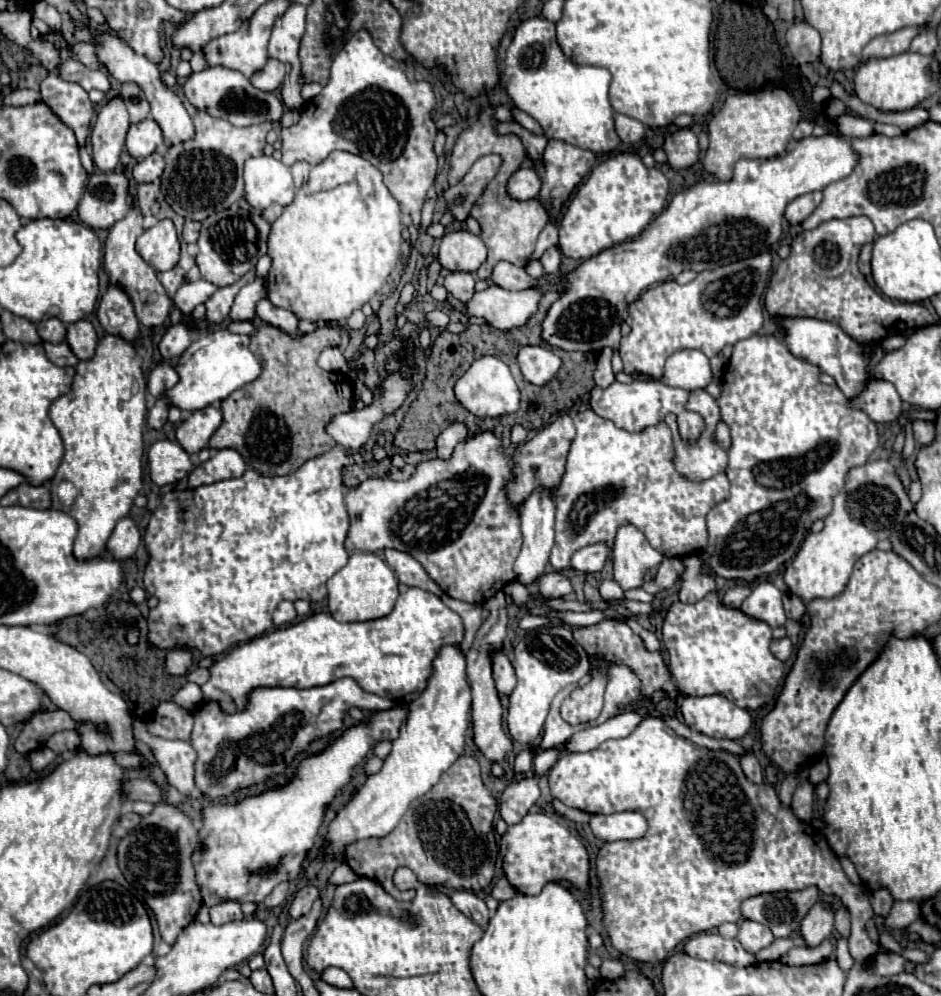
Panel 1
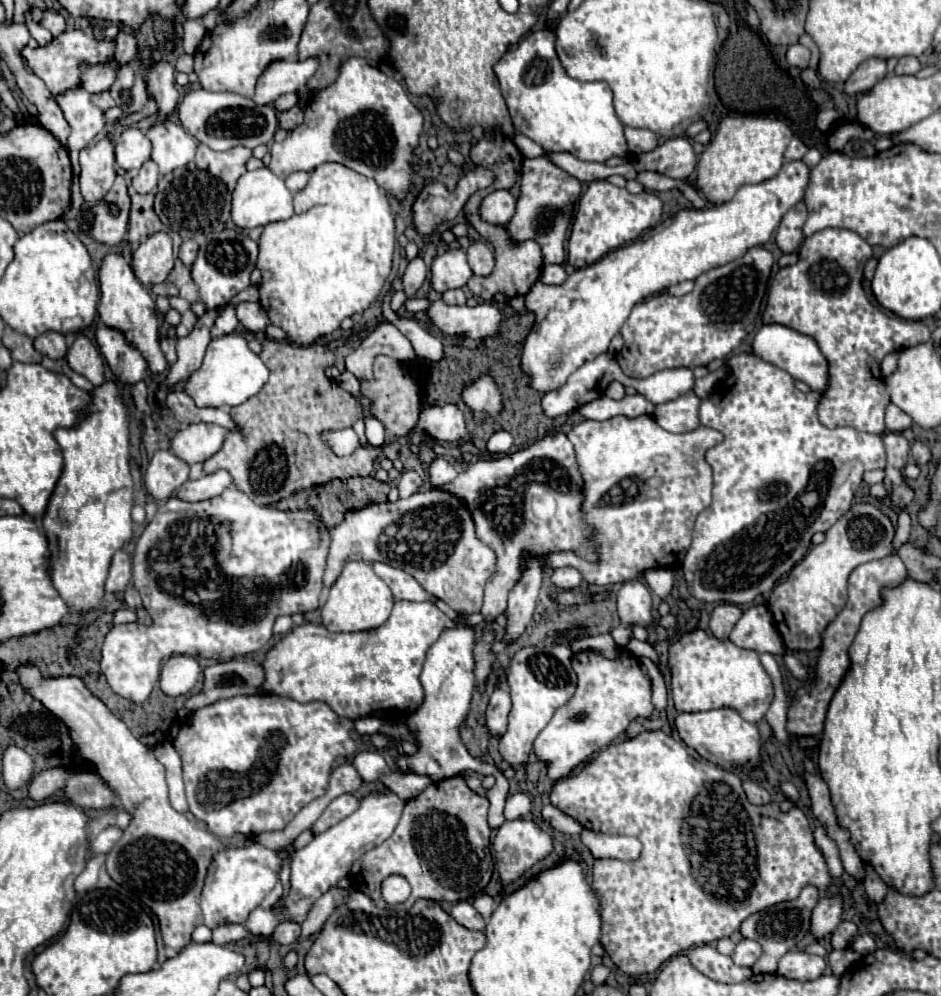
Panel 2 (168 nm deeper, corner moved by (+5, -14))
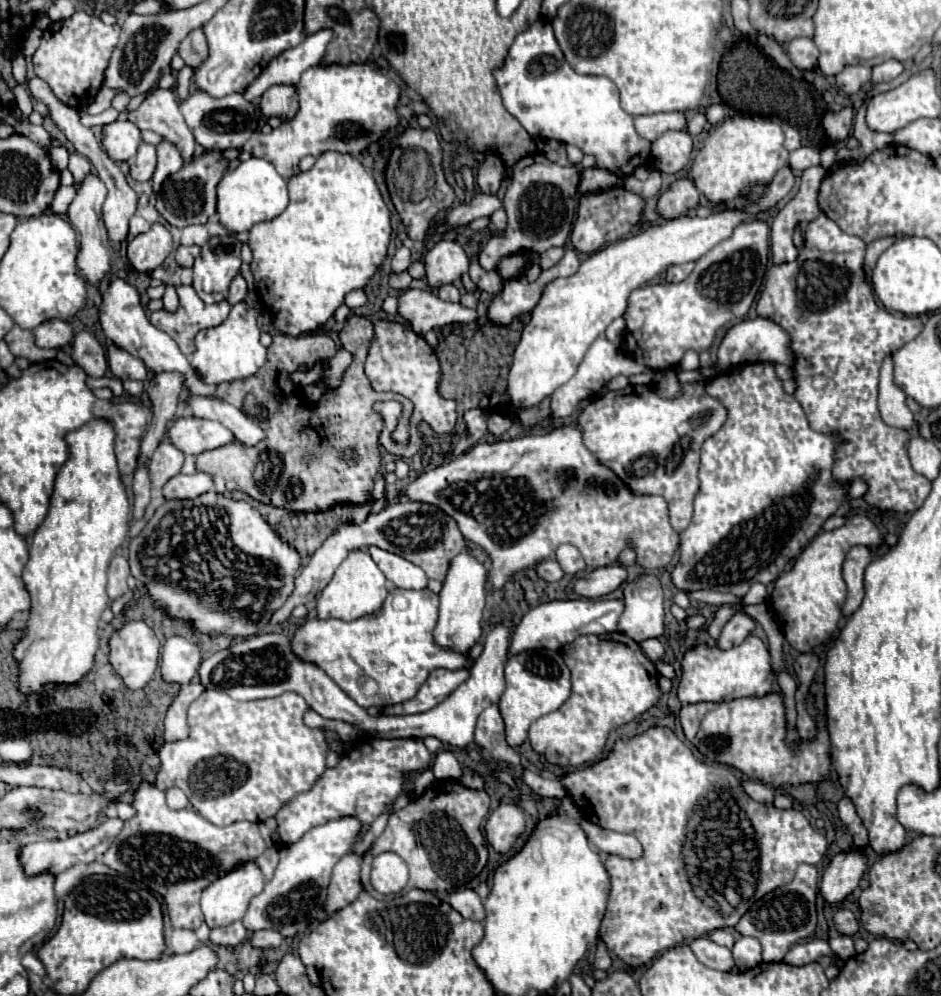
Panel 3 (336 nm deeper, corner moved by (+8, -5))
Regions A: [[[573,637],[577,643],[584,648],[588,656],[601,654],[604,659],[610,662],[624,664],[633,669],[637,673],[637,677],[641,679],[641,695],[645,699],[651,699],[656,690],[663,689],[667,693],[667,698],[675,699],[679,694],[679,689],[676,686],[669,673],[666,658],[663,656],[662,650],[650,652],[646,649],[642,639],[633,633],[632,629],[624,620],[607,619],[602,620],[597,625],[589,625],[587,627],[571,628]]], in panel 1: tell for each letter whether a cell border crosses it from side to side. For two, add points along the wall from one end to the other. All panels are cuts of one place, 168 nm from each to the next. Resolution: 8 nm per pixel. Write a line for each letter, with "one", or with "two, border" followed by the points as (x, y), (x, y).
A: one

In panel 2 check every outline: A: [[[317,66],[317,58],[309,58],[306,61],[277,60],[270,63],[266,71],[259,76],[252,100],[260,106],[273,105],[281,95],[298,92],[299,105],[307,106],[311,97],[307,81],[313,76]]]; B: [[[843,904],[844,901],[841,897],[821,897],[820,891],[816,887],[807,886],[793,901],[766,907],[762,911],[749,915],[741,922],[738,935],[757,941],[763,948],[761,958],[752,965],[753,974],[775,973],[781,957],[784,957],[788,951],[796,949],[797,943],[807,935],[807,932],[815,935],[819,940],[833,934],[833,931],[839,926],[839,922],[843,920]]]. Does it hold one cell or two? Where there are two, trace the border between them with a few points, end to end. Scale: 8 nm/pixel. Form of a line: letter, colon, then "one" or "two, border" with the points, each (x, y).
A: one
B: two, border (821, 897), (812, 908), (808, 931)

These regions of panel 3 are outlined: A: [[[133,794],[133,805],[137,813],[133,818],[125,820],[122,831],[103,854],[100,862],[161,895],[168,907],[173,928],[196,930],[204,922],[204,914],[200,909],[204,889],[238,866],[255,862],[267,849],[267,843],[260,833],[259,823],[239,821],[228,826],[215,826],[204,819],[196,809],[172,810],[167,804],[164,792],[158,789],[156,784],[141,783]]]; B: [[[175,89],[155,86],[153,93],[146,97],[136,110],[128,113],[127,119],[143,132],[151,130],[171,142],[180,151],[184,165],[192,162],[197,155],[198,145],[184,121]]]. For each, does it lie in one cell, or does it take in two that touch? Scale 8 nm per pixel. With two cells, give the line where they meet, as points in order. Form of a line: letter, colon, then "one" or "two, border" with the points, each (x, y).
A: one
B: one

